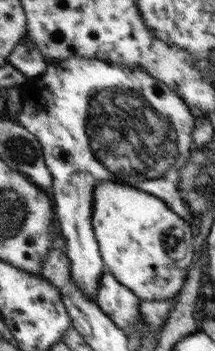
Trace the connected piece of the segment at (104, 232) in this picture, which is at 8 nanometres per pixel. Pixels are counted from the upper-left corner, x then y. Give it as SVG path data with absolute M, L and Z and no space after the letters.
M105 180L96 185L92 225L105 268L120 280L121 285L128 286L142 300L177 299L183 283L188 278L188 271L193 265L193 235L191 235L191 227L187 227L187 223L177 213L173 213L165 205L165 201L161 201L161 198L145 190L129 187L125 183Z

